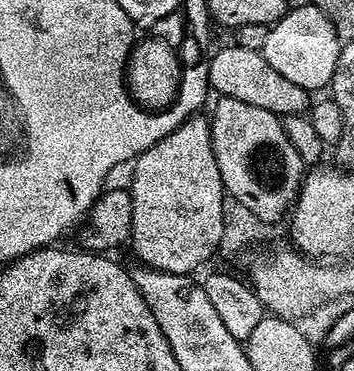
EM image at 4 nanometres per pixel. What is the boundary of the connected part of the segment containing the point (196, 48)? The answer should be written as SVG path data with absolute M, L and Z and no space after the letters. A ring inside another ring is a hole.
M168 28L166 38L140 38L134 45L124 71L125 84L150 118L158 118L158 114L170 114L178 106L182 82L186 82L186 70L190 70L190 58L207 62L212 38L198 38L194 28Z

